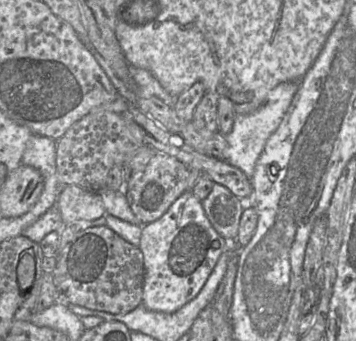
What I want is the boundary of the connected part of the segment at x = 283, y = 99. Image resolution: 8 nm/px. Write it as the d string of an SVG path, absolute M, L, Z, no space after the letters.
M296 81L282 82L268 93L265 102L256 111L246 115L236 115L232 130L226 134L228 147L226 158L223 159L243 171L249 179L254 174L256 163L267 140L280 125L298 87L299 83Z

